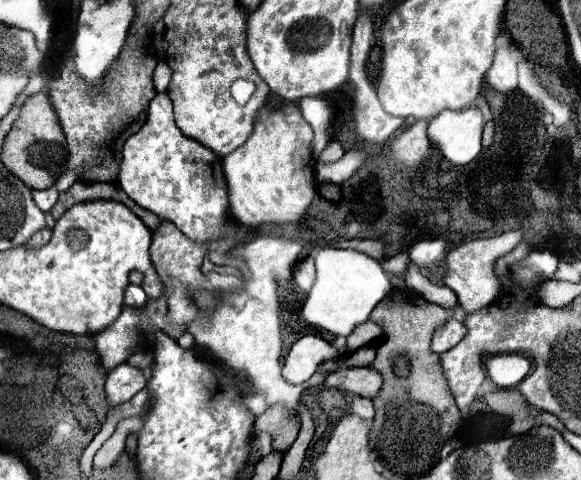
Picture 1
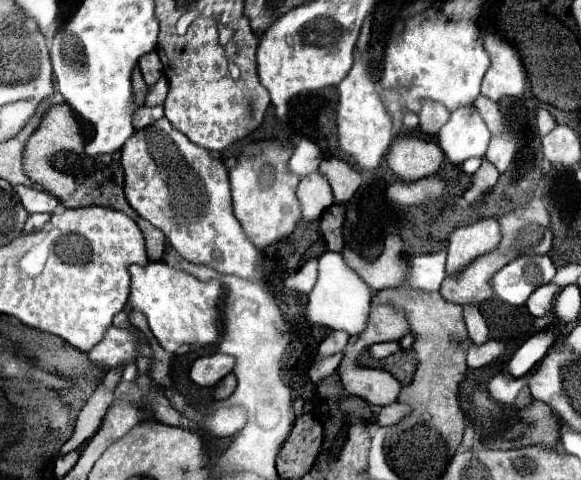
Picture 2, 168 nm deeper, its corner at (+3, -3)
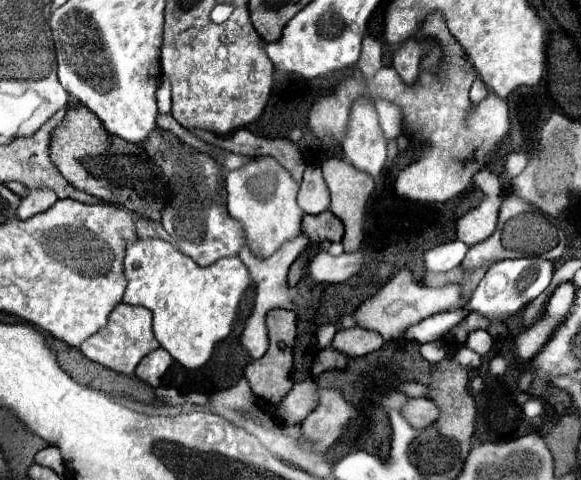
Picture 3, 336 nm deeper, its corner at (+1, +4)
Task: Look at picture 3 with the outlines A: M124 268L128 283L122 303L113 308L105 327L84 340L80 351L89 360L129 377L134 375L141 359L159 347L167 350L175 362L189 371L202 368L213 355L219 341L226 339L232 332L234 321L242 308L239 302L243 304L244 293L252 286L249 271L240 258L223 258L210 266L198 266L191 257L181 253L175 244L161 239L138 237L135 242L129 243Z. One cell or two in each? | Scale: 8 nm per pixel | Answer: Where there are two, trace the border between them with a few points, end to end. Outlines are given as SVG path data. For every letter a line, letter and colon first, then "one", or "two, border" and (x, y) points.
A: two, border (122, 303), (143, 305), (151, 312), (153, 335), (160, 346)

